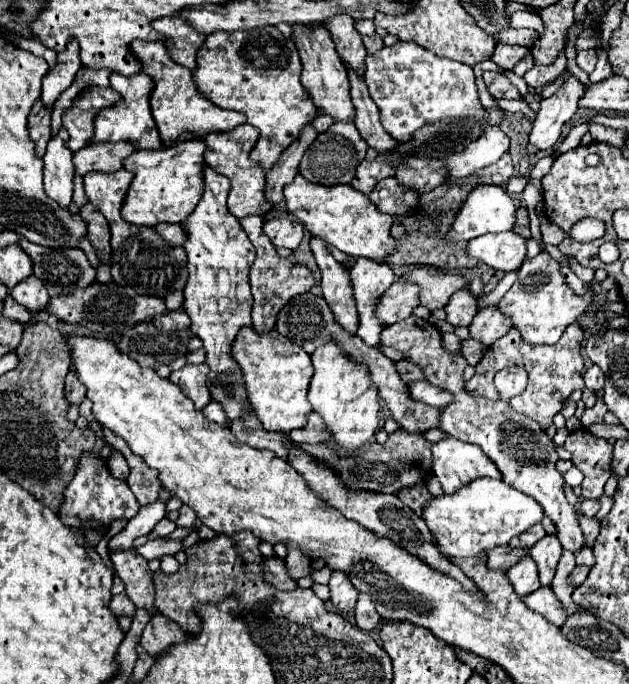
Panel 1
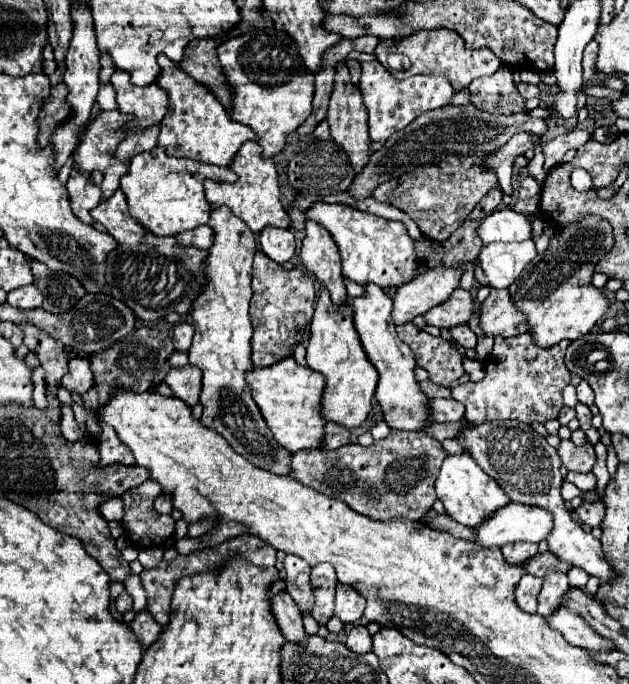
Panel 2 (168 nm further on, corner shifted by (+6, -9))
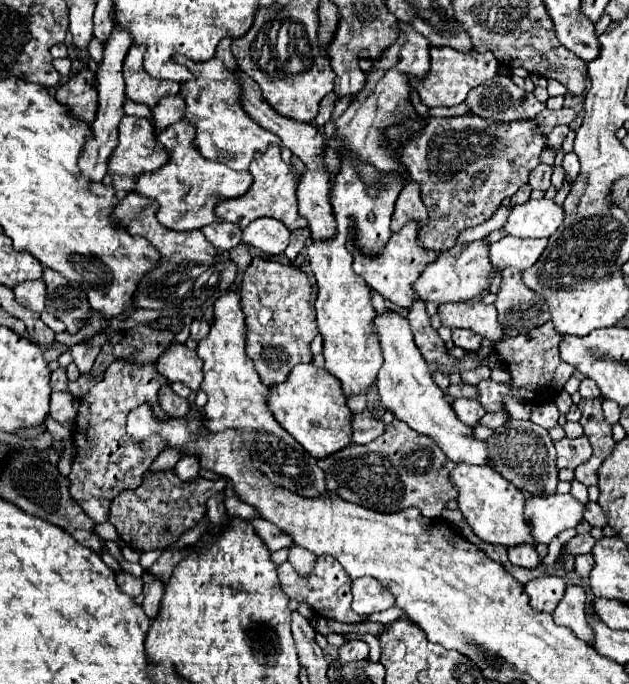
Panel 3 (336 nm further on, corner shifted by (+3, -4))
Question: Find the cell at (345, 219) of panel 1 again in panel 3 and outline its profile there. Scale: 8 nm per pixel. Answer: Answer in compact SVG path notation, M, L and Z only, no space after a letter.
M407 223L399 233L393 233L389 243L385 245L385 251L381 257L365 257L357 247L353 247L353 271L357 271L359 277L365 279L365 283L377 291L381 297L389 299L401 309L411 309L411 305L419 299L417 291L413 289L413 283L419 279L423 269L437 259L435 251L423 249L419 245L419 227L417 223Z

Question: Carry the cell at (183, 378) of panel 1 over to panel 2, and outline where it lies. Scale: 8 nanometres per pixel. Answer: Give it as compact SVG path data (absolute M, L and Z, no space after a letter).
M184 366L184 368L172 368L164 382L172 388L174 396L184 400L188 406L196 406L200 398L200 386L202 386L202 372L196 366Z

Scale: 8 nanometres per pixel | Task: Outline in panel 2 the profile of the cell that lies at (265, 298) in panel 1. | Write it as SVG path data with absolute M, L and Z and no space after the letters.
M262 250L254 256L252 268L252 302L250 302L250 318L254 326L252 336L252 364L254 366L270 366L280 358L290 356L290 346L298 340L306 340L306 326L314 314L314 282L302 270L284 270L280 264L270 260Z

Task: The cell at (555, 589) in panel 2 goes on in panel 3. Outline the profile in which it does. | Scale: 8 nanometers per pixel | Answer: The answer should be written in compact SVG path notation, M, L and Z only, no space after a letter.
M569 585L557 609L553 611L553 619L557 625L569 627L577 639L593 645L595 635L585 617L585 591L577 585Z

